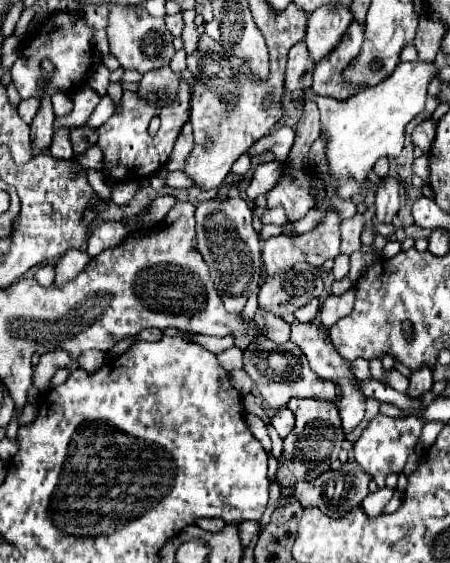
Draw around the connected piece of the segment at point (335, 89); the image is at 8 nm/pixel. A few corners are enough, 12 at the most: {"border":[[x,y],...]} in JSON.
{"border":[[353,19],[317,63],[311,89],[347,101],[361,91],[343,71],[357,59],[365,23]]}

